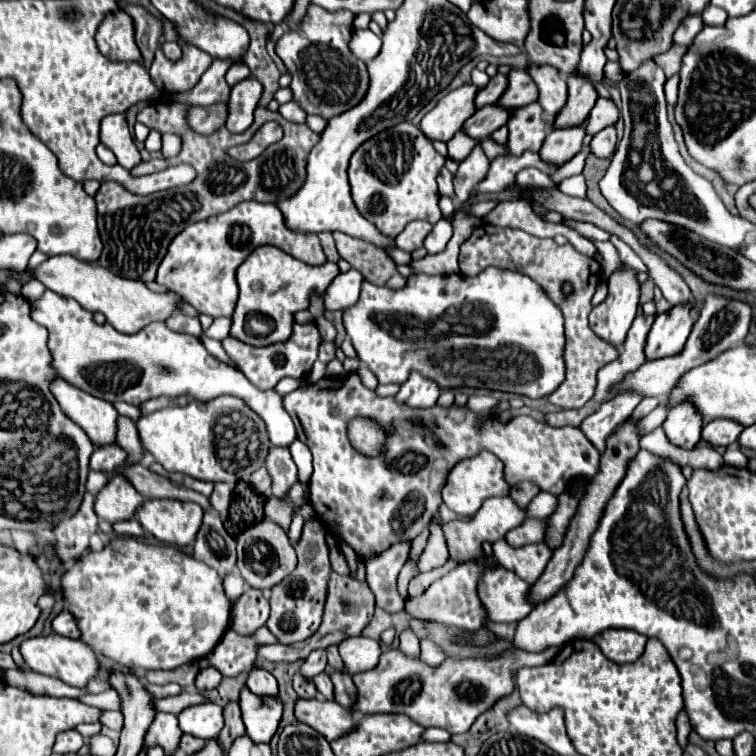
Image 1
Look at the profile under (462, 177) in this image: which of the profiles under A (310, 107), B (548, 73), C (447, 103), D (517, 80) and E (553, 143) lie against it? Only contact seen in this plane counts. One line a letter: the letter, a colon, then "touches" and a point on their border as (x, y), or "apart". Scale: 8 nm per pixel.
A: apart
B: apart
C: apart
D: apart
E: apart

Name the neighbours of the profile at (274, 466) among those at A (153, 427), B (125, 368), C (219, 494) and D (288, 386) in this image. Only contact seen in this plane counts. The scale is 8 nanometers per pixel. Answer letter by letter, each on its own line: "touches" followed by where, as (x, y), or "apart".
A: touches (267, 455)
B: touches (279, 446)
C: apart
D: apart

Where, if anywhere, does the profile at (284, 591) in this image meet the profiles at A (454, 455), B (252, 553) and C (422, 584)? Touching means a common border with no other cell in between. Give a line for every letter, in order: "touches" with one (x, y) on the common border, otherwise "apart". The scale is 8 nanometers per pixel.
A: touches (320, 523)
B: touches (293, 569)
C: apart

